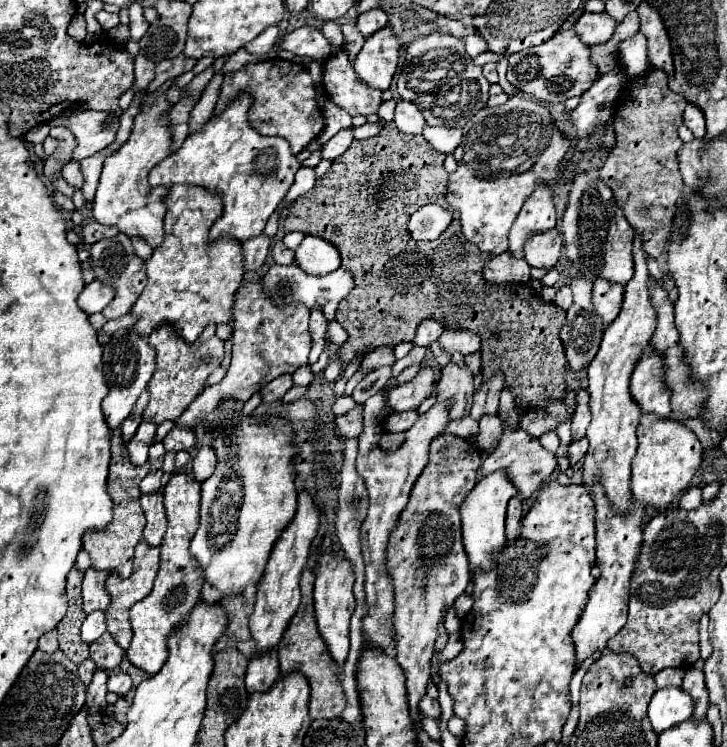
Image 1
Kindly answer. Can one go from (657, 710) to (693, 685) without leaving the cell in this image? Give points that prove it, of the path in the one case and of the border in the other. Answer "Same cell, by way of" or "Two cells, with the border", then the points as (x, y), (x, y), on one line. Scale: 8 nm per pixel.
Two cells, with the border (681, 686), (681, 688), (692, 698), (692, 701), (694, 702), (693, 716)

